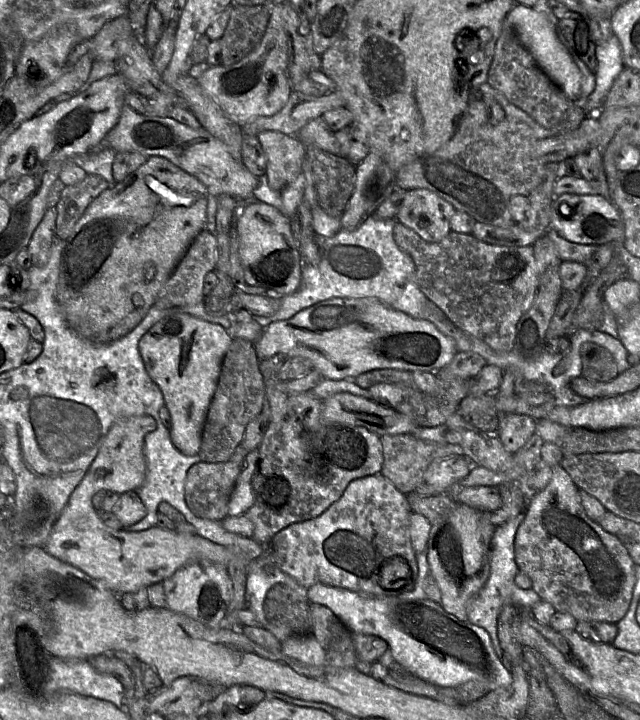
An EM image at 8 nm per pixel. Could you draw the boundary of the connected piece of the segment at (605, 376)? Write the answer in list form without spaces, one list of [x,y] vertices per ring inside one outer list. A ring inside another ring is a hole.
[[[584,343],[580,347],[582,362],[581,377],[597,382],[609,382],[619,373],[612,355],[594,343]]]

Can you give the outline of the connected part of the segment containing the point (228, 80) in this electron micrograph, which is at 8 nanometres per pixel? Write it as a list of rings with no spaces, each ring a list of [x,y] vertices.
[[[270,4],[269,21],[257,46],[240,61],[229,66],[210,66],[197,81],[224,113],[241,127],[251,119],[272,116],[286,104],[292,91],[288,77],[288,45],[284,27],[284,6]]]

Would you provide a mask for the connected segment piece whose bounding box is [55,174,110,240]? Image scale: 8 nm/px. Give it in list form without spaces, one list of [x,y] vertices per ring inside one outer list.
[[[87,174],[76,184],[65,186],[55,206],[55,236],[66,240],[87,207],[108,187],[110,185],[103,177],[93,174]]]

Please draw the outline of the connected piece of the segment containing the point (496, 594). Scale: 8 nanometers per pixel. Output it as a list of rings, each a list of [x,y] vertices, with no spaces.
[[[524,512],[520,513],[515,518],[504,522],[500,526],[496,526],[491,542],[489,578],[483,588],[467,603],[468,621],[484,628],[488,632],[498,657],[509,671],[512,670],[513,665],[504,656],[504,651],[498,638],[497,626],[498,617],[502,607],[508,603],[516,605],[516,592],[520,589],[516,586],[514,581],[519,572],[519,568],[515,561],[515,536],[523,518],[525,518]]]

